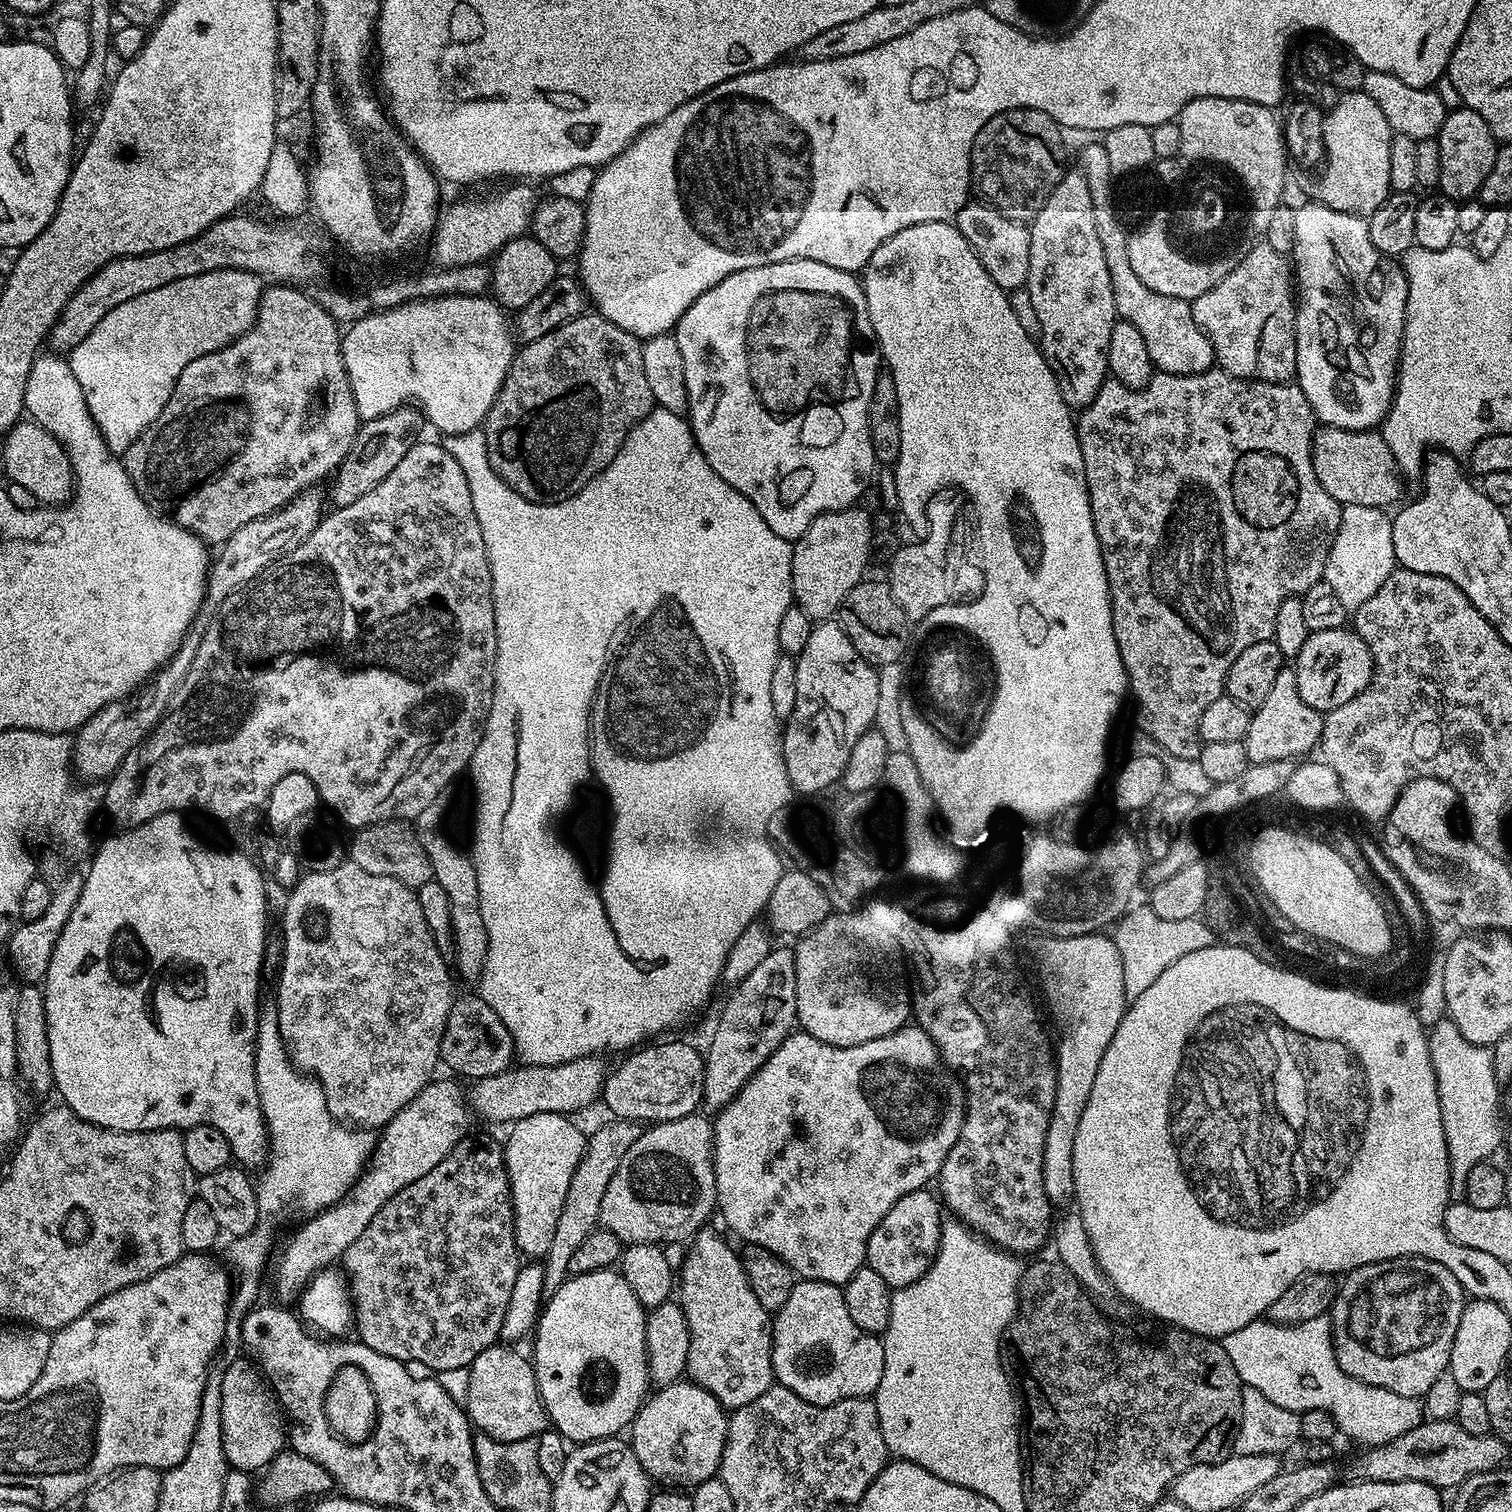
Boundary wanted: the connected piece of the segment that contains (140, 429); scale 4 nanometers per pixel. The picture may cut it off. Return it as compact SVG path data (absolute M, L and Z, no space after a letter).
M222 268L206 274L198 274L194 278L182 278L178 282L170 282L170 286L158 286L158 290L150 290L150 294L138 294L138 298L130 298L130 302L126 302L124 307L115 308L112 315L102 318L102 322L98 322L98 326L94 326L94 330L90 330L87 338L71 350L68 354L68 361L74 371L74 378L82 386L83 396L86 398L91 416L100 428L100 435L103 436L106 446L112 453L123 454L148 429L150 422L154 422L154 418L158 418L158 414L162 414L166 402L170 402L170 394L174 394L174 386L178 382L178 378L182 378L182 370L186 370L186 366L190 366L190 362L194 362L194 358L202 358L206 354L216 352L237 340L242 333L252 329L252 325L256 322L256 311L260 309L261 293L261 277L255 272L246 272L243 268Z

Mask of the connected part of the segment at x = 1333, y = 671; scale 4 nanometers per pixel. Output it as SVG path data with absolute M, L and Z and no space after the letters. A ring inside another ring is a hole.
M1348 626L1338 630L1309 632L1306 642L1302 642L1302 650L1298 650L1294 658L1294 667L1298 678L1298 694L1302 694L1302 699L1321 714L1338 706L1346 706L1350 698L1362 694L1362 690L1366 690L1372 681L1370 650L1359 634Z

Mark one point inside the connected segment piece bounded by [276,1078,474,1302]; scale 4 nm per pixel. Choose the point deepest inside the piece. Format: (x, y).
(425, 1131)

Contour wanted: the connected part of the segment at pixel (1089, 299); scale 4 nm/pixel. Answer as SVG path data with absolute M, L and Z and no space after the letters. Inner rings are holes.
M1065 171L1050 198L1030 221L1030 274L1026 285L1038 313L1038 343L1073 410L1082 410L1109 375L1110 330L1118 319L1106 254L1094 226L1094 202L1083 171Z

